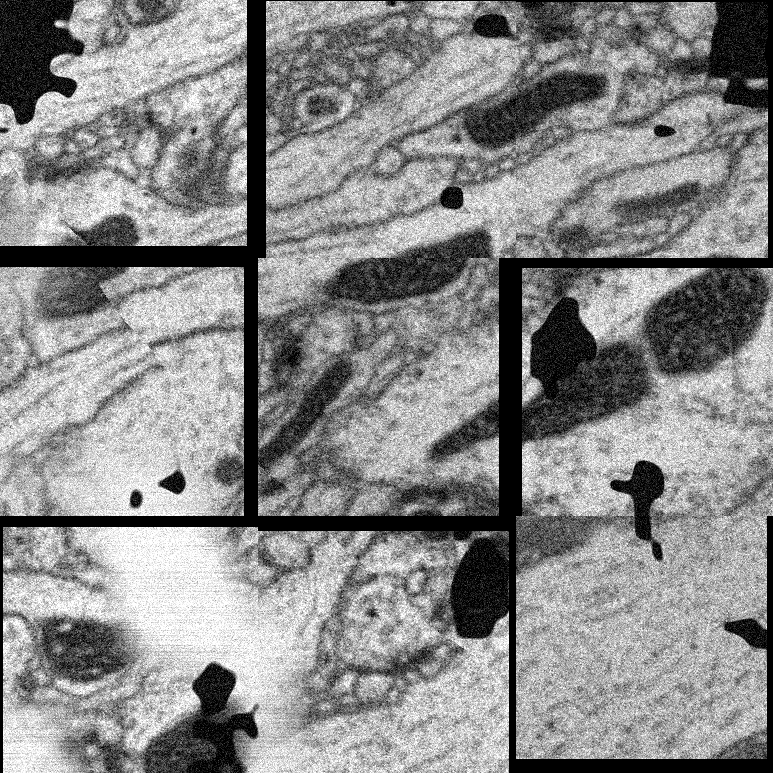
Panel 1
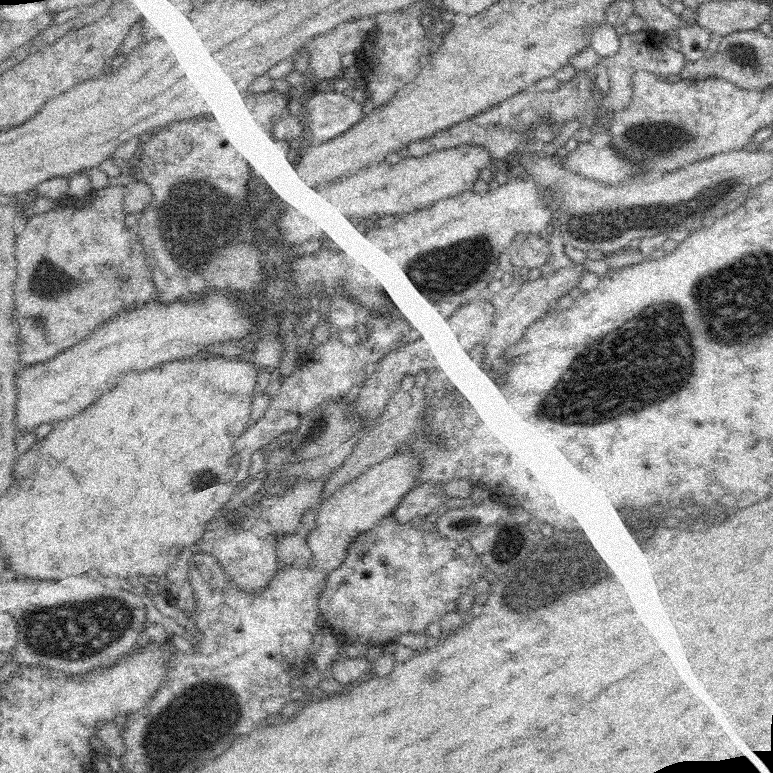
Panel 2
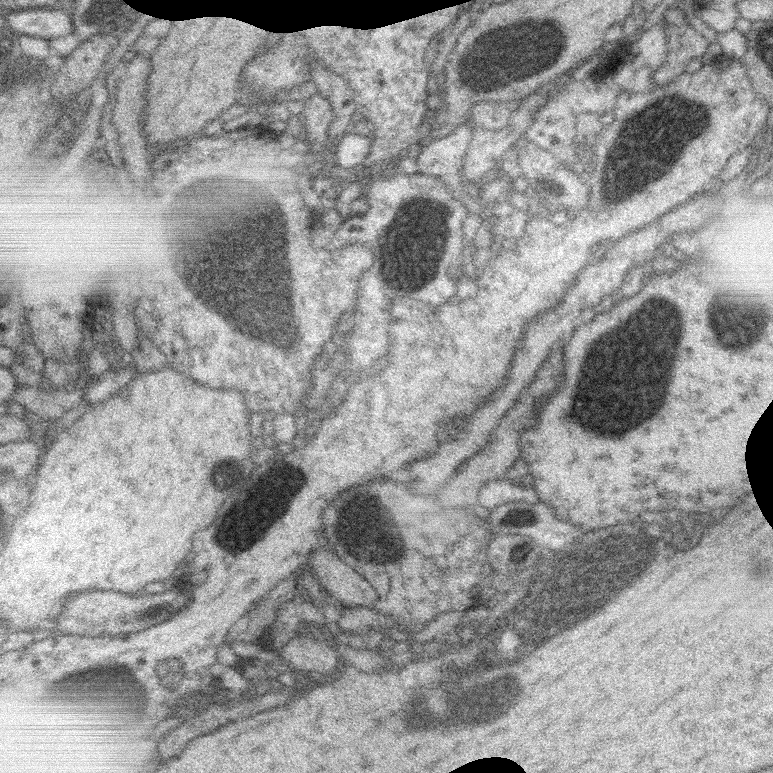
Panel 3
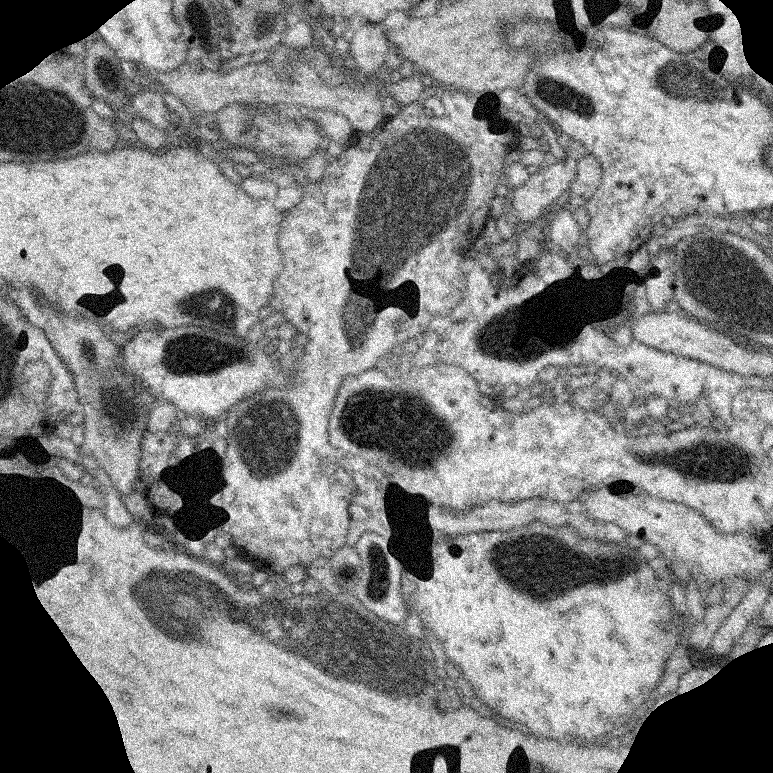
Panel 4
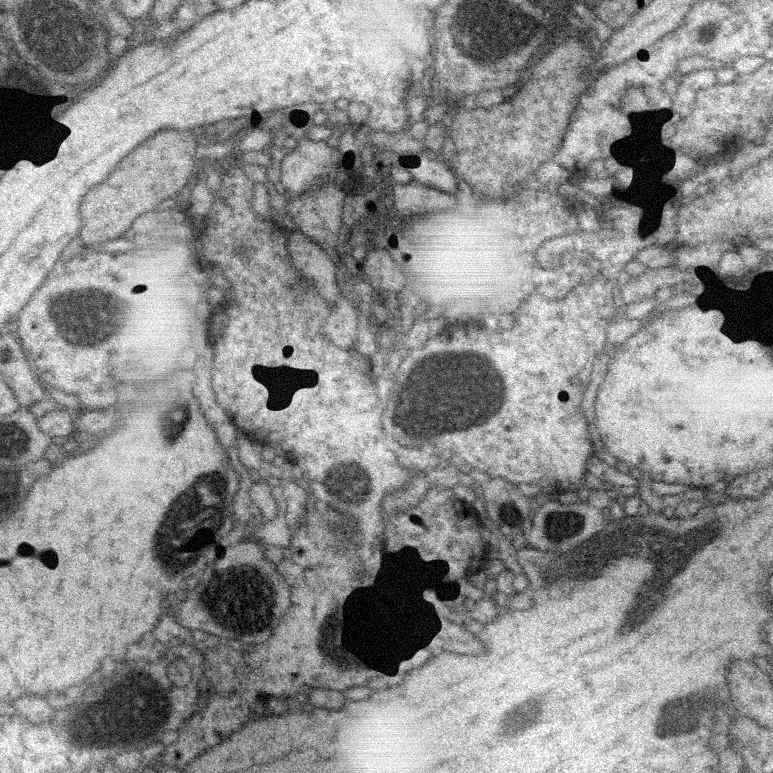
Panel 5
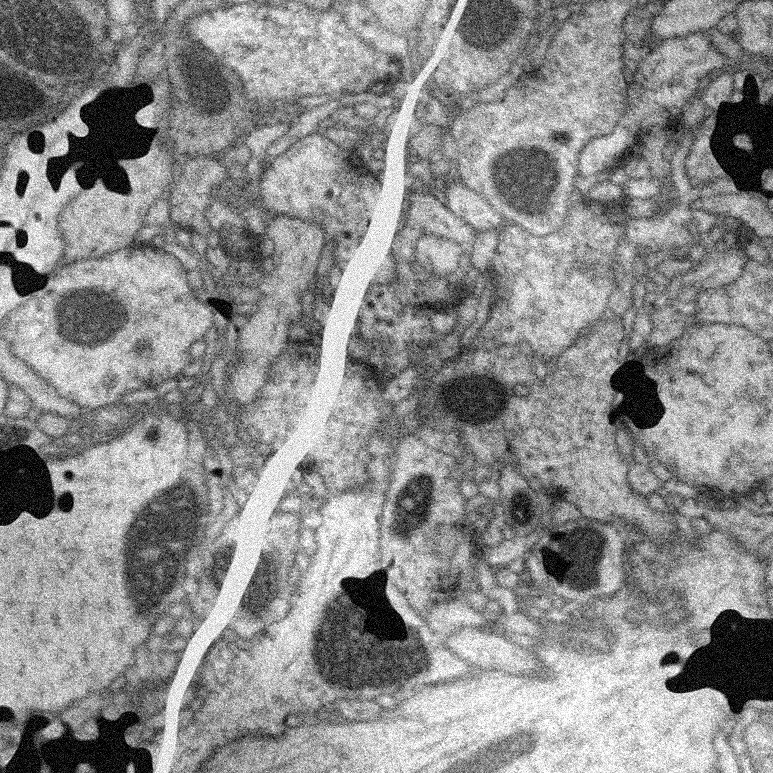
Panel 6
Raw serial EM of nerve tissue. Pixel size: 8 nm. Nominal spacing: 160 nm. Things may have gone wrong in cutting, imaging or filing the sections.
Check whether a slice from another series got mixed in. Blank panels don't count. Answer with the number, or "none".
none

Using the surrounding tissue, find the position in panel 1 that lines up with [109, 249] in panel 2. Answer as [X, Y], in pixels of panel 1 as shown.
[112, 213]

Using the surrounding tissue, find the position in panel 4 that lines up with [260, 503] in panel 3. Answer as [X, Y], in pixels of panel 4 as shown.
[217, 352]

